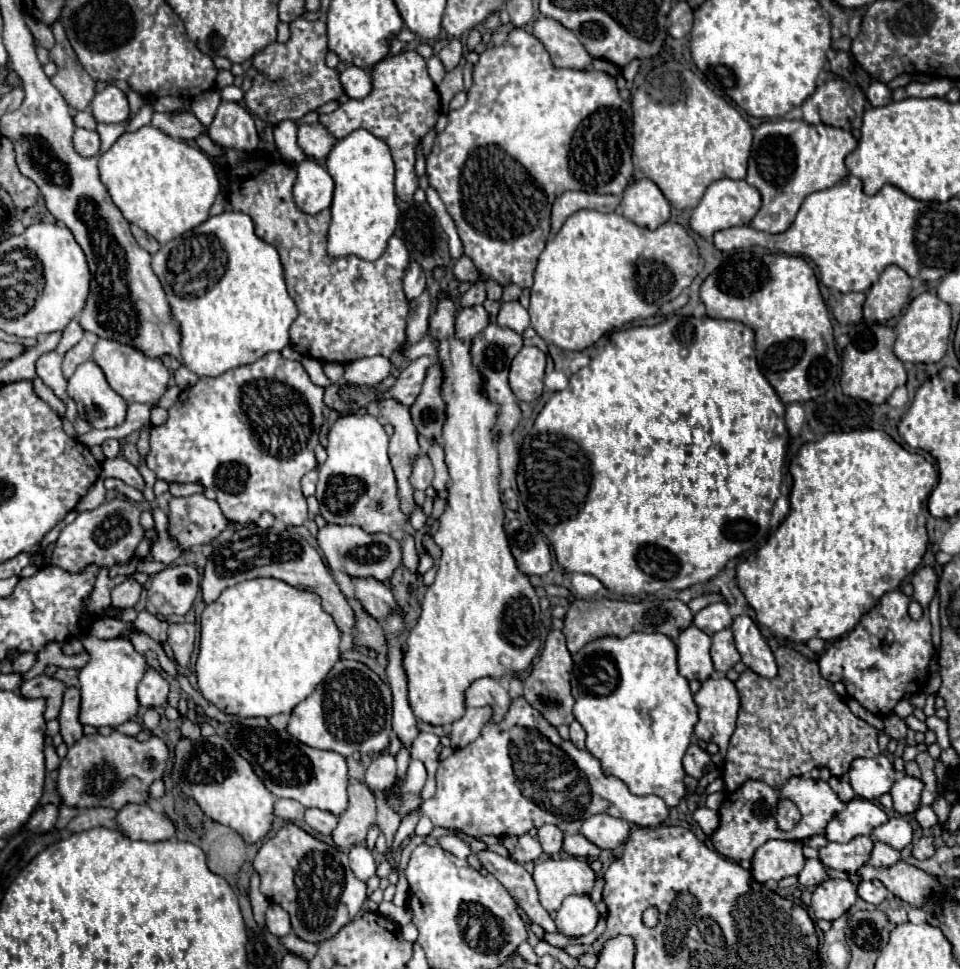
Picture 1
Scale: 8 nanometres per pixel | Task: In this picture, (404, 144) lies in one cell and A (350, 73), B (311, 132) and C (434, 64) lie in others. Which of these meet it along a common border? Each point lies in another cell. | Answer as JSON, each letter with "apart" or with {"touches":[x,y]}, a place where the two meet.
{"A":{"touches":[368,93]},"B":{"touches":[327,130]},"C":{"touches":[429,75]}}

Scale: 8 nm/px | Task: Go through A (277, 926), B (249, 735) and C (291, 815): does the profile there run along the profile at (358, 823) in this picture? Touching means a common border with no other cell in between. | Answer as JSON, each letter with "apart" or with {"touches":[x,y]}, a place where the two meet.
{"A":"apart","B":{"touches":[347,798]},"C":"apart"}

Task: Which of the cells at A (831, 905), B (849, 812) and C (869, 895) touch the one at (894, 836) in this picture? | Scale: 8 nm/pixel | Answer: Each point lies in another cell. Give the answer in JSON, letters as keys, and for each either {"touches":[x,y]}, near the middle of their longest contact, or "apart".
{"A":"apart","B":{"touches":[878,825]},"C":"apart"}

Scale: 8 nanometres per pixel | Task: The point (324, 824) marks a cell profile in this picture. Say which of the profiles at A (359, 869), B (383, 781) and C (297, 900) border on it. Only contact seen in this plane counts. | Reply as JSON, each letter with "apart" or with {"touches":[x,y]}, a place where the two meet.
{"A":"apart","B":"apart","C":{"touches":[311,831]}}

